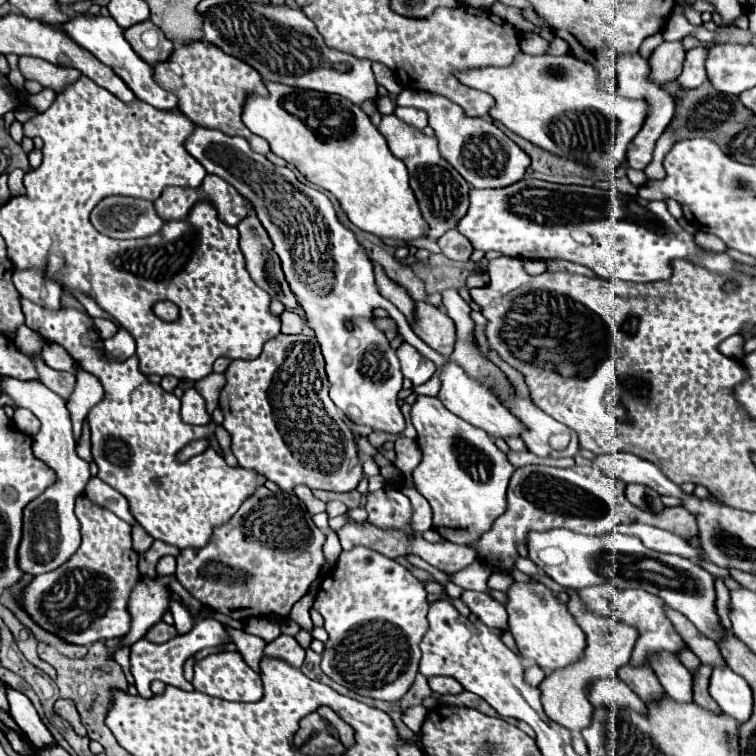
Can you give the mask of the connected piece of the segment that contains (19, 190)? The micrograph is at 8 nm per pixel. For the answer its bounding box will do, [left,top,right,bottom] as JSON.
[8,169,24,197]

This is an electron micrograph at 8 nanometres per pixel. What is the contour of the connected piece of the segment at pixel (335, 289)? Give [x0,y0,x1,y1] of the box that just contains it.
[186,125,404,433]

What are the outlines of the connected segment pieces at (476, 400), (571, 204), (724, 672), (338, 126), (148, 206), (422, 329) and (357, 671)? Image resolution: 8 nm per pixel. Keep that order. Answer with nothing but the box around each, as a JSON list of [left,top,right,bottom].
[[438,359,524,437],[458,177,736,281],[710,667,752,723],[242,83,428,241],[90,195,164,239],[410,301,454,357],[314,547,428,703]]

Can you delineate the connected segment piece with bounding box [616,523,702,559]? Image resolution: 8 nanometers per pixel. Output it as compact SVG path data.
M628 523L628 525L616 525L616 531L628 533L628 535L636 535L636 537L642 539L644 545L648 545L650 549L656 549L660 553L674 553L674 555L688 557L688 559L696 559L702 553L702 549L692 547L686 539L678 537L676 533L670 533L670 531L652 527L652 525Z

